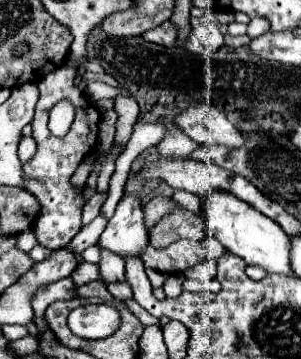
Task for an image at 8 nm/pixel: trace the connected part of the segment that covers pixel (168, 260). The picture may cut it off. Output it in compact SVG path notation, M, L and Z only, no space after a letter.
M179 240L171 244L167 250L157 250L149 246L143 254L141 260L145 268L153 268L163 274L179 274L185 268L197 266L203 262L203 244L201 242L191 242L191 240Z

